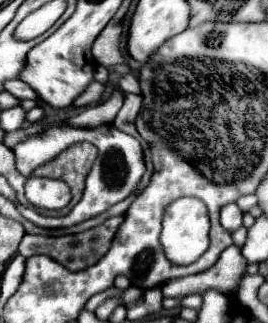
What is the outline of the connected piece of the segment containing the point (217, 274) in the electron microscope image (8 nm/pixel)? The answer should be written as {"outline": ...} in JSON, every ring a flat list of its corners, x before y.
{"outline":[[230,245,222,251,220,259,206,271,198,275,188,275,182,279,170,279,160,289,167,298,184,298,190,294,203,294,208,289,216,289,224,295,234,295,236,285,242,279,246,261,240,255,236,245]]}

